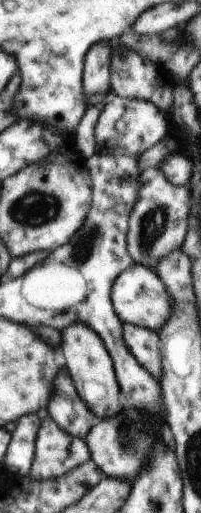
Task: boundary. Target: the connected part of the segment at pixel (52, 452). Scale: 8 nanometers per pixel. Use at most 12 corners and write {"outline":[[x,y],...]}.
{"outline":[[43,422],[34,481],[56,480],[93,459],[86,439]]}

